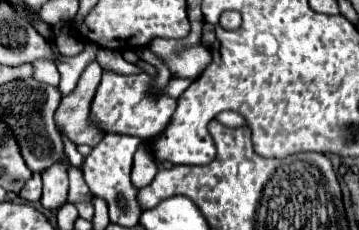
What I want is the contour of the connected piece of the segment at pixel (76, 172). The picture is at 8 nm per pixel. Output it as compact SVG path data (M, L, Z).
M70 167L68 171L70 175L70 191L68 191L68 203L82 203L82 201L90 201L92 193L88 189L88 185L82 179L82 171L78 167Z

